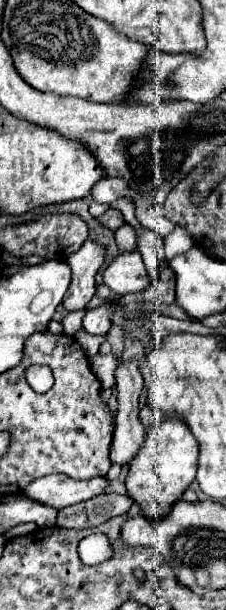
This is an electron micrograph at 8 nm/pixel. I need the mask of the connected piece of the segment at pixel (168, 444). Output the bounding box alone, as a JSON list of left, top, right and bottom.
[125,416,197,520]

